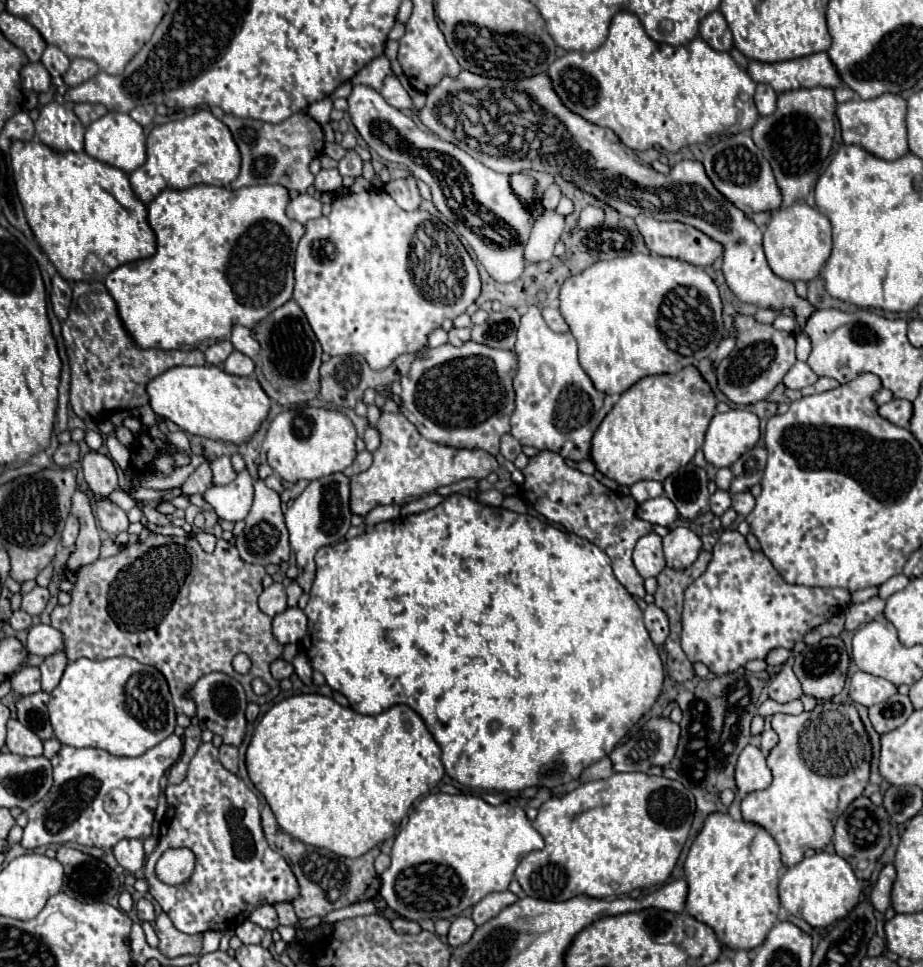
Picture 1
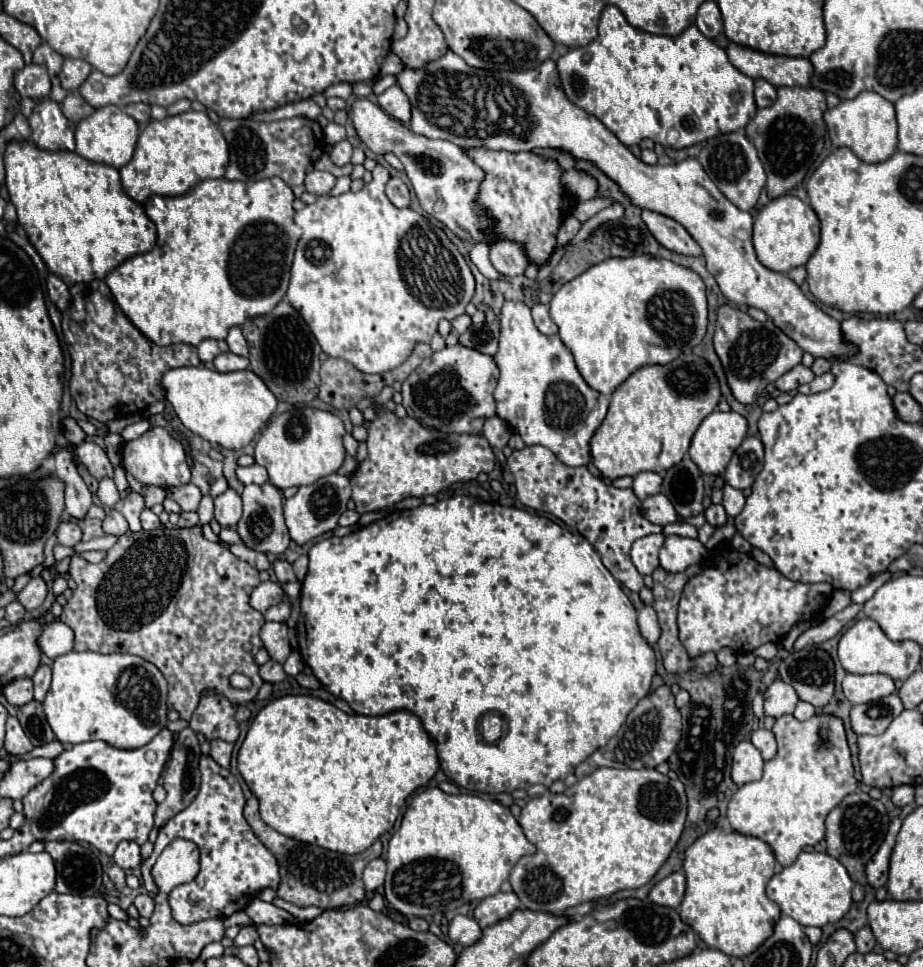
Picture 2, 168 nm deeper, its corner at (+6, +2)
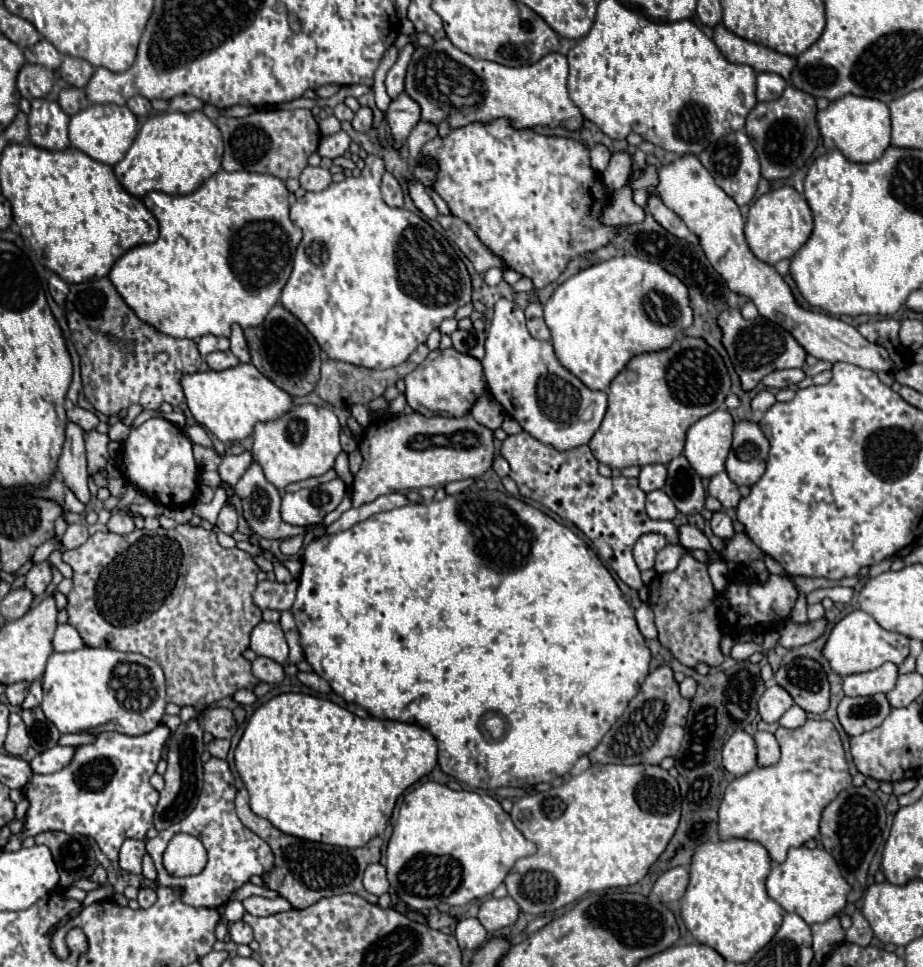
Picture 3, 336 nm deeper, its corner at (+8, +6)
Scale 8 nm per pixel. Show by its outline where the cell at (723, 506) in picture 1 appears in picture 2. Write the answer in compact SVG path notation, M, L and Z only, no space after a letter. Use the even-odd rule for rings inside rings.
M712 504L706 512L704 512L704 516L706 516L706 520L714 526L714 528L720 528L720 526L724 526L726 524L726 512L724 512L724 506L720 506L720 504Z

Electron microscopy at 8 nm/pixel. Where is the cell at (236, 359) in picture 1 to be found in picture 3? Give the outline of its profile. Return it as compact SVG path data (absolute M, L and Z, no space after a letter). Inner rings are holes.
M224 350L224 352L212 352L206 356L206 364L212 368L212 370L226 370L226 368L232 368L238 364L238 358L230 352L230 350Z

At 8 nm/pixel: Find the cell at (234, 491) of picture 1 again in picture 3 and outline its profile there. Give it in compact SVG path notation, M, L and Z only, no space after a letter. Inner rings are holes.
M226 502L226 504L222 506L222 510L220 510L220 514L218 514L216 526L218 526L222 532L232 534L232 532L236 530L236 522L238 522L238 512L236 512L236 508L234 508L230 502Z

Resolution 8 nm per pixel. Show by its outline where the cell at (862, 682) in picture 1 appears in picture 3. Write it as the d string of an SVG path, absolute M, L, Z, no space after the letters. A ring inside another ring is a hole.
M892 662L882 664L876 670L850 674L844 678L844 694L846 696L874 696L878 692L890 692L896 686L898 668Z

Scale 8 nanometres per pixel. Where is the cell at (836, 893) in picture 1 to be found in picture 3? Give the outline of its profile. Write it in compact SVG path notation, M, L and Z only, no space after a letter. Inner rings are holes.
M790 848L788 858L782 864L774 864L766 880L766 890L786 912L796 912L806 924L826 922L846 906L850 884L842 878L840 868L830 852L822 848Z

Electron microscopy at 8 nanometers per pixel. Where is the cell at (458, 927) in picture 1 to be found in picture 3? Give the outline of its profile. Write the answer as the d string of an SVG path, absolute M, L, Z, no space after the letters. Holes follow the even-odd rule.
M462 918L456 922L456 940L460 948L478 950L486 942L486 930L478 918Z

